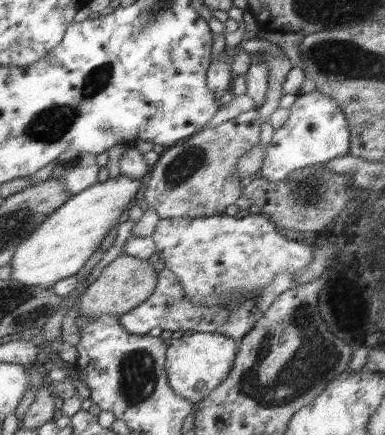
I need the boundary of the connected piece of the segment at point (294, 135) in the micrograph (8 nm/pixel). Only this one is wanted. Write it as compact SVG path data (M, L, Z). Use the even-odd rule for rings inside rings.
M318 91L297 95L289 109L289 119L284 126L273 131L271 142L265 147L261 178L269 182L281 182L297 169L323 165L350 154L350 128L340 106L339 102Z

